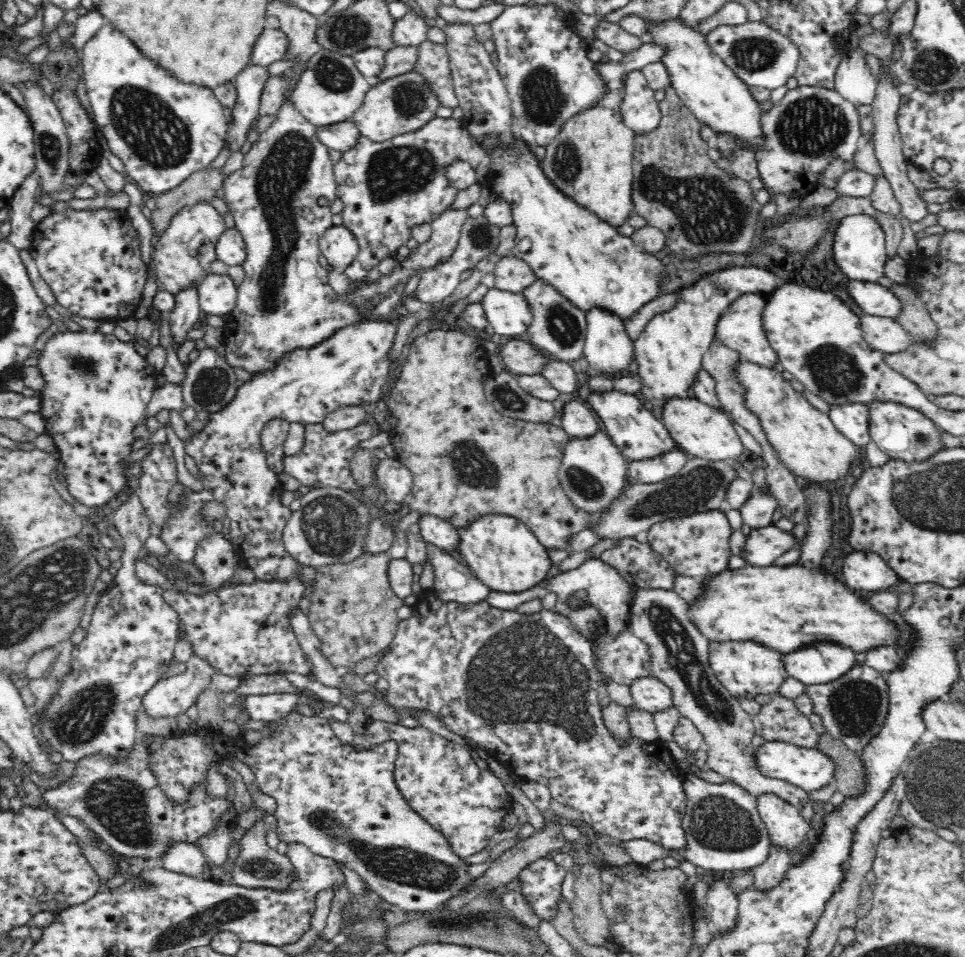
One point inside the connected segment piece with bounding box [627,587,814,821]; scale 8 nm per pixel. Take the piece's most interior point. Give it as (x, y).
(661, 617)

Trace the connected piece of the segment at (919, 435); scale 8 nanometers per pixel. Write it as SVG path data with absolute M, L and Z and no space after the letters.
M870 402L870 438L891 460L912 464L926 462L932 456L949 450L938 425L922 411L894 404L893 402Z

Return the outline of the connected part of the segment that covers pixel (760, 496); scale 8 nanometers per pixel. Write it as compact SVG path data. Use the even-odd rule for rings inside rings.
M756 488L752 492L752 498L739 511L744 524L756 530L771 524L771 516L776 507L778 507L778 502L770 493Z

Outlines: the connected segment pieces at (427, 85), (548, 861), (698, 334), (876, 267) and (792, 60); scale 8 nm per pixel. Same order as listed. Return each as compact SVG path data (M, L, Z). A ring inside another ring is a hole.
M412 68L405 73L373 83L362 106L351 120L359 128L361 136L374 142L386 142L401 134L420 130L436 117L436 110L440 105L440 99L432 89L432 83L424 77L424 74Z
M554 856L536 860L519 874L524 900L539 914L540 920L550 922L555 915L565 876L566 871L558 866Z
M748 266L748 268L719 269L712 274L698 277L689 286L682 287L680 292L683 300L676 308L669 312L653 316L646 323L640 334L633 340L636 364L638 364L635 377L640 378L641 393L650 400L653 404L652 406L663 408L664 404L670 401L670 398L694 399L692 386L694 386L700 370L703 370L701 367L702 359L705 356L705 352L710 348L712 339L715 338L716 325L726 308L745 295L758 295L766 299L777 290L776 288L780 288L780 286L782 286L782 282L780 282L780 278L776 274L768 272L768 270L762 270L762 268Z
M865 214L847 216L834 230L834 238L832 238L834 264L849 280L876 283L884 276L884 264L887 260L885 243L884 230L873 216Z
M764 18L744 24L718 25L703 35L704 42L719 56L747 85L760 88L780 88L794 77L800 51L794 41L780 29L770 27Z

